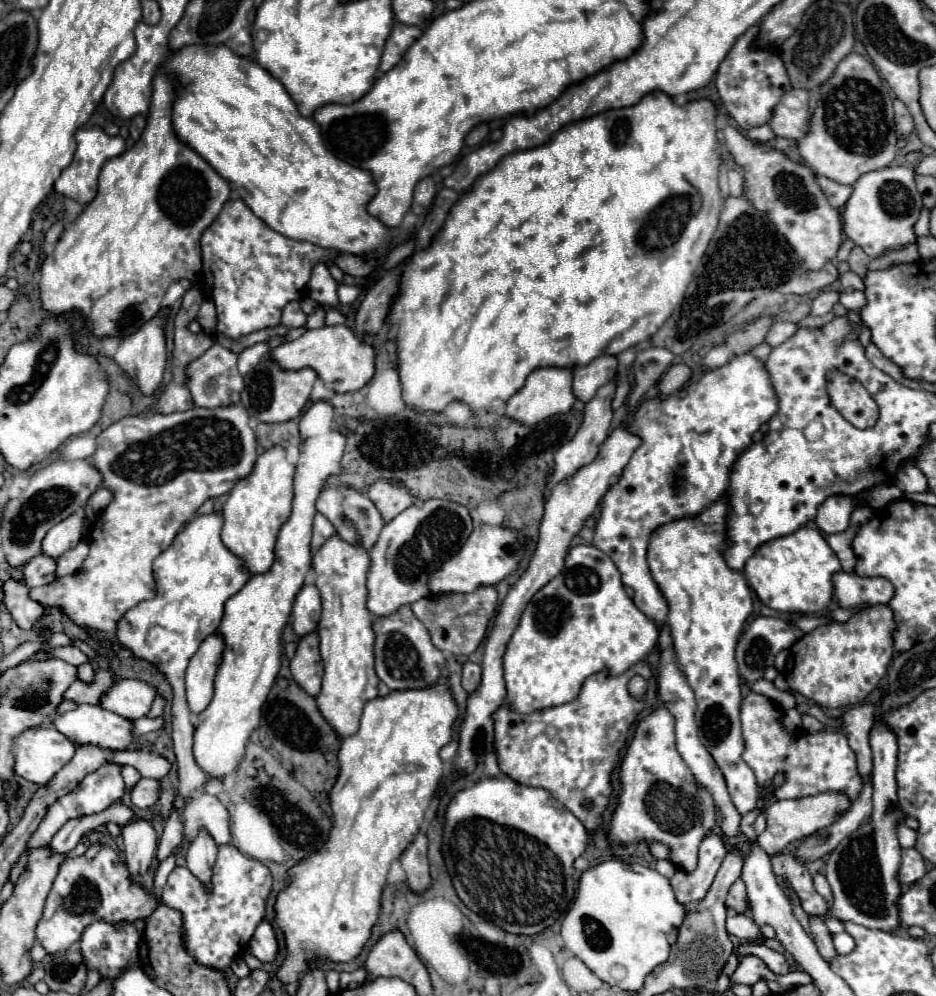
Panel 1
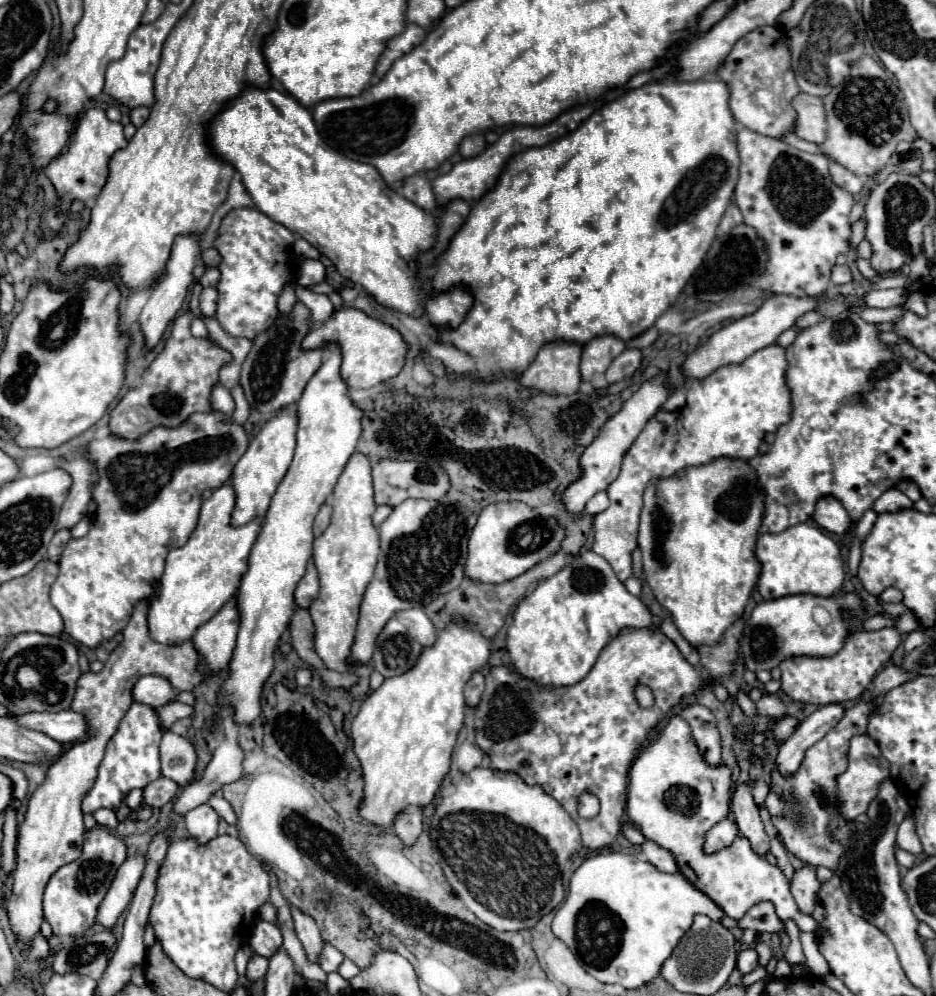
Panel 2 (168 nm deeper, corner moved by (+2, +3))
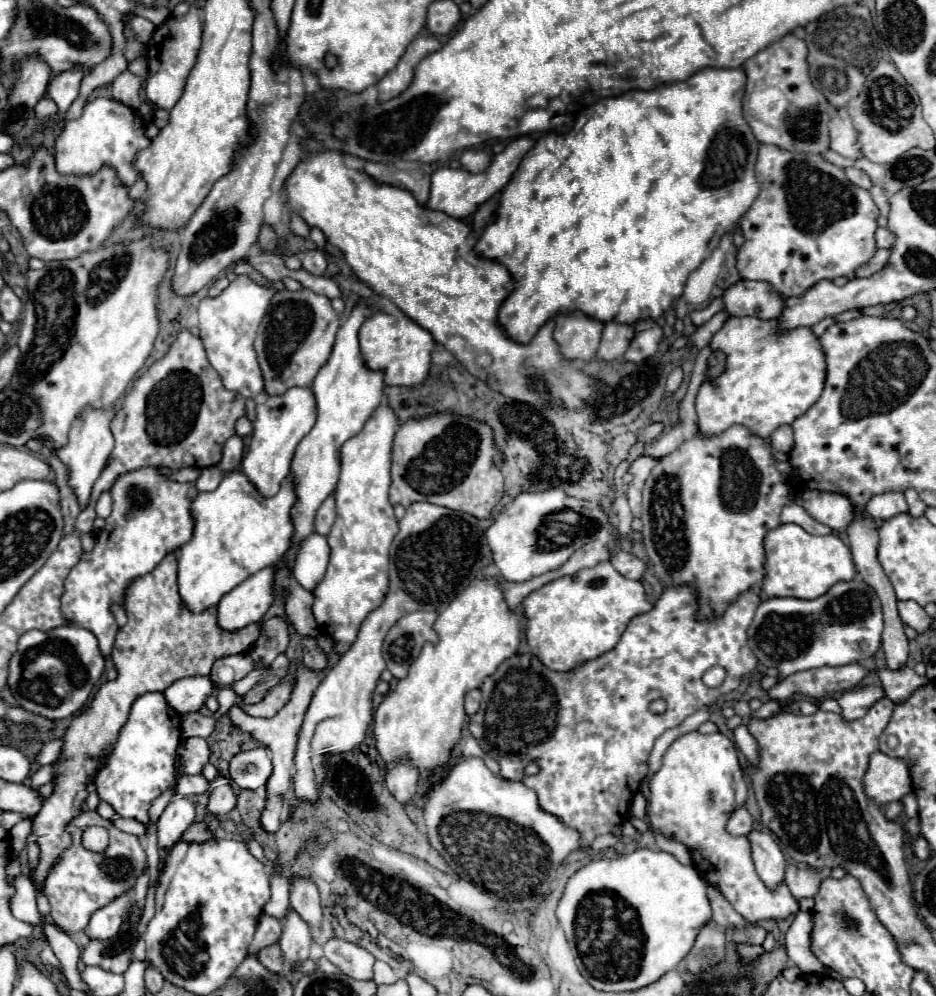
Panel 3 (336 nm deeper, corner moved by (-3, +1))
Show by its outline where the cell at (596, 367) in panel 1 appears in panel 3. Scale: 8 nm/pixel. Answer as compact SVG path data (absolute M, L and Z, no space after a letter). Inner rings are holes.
M614 321L606 323L604 331L602 331L598 357L604 361L620 359L626 353L632 337L634 337L634 329L630 325L622 325L622 323L614 323Z

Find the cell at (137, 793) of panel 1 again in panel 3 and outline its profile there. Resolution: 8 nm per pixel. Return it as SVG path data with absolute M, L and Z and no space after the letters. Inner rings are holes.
M184 775L176 785L176 793L198 795L198 793L206 793L208 787L210 787L210 783L204 775Z

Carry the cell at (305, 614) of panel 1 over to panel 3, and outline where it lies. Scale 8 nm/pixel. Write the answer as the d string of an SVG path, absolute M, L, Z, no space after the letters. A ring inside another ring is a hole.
M310 533L298 543L298 551L292 565L294 579L304 589L314 589L328 567L328 541L326 537L320 537L320 533Z

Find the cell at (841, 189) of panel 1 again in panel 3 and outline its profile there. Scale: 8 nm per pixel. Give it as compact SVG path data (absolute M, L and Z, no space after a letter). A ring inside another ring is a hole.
M848 167L848 169L846 169L846 177L848 177L854 185L858 185L858 187L862 187L862 189L870 189L870 187L872 187L870 177L868 177L864 171L856 169L856 167Z

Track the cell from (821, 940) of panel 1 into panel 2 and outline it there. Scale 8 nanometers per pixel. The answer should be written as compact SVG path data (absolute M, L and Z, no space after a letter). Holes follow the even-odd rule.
M809 867L795 871L793 883L791 883L791 893L795 897L795 903L799 905L799 911L811 915L815 909L817 893L819 893L819 881L815 877L815 871Z

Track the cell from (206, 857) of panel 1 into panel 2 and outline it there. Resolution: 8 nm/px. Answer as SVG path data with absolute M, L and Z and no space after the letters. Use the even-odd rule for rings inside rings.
M199 805L191 809L185 815L185 827L191 839L195 839L199 845L207 845L211 839L217 837L217 823L219 815L211 805Z

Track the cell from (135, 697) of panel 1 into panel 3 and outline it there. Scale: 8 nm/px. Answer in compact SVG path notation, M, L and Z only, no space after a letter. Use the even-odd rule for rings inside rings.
M186 677L176 683L172 683L166 691L164 697L174 707L178 713L190 713L190 711L200 711L204 707L208 695L214 691L214 685L210 677Z

